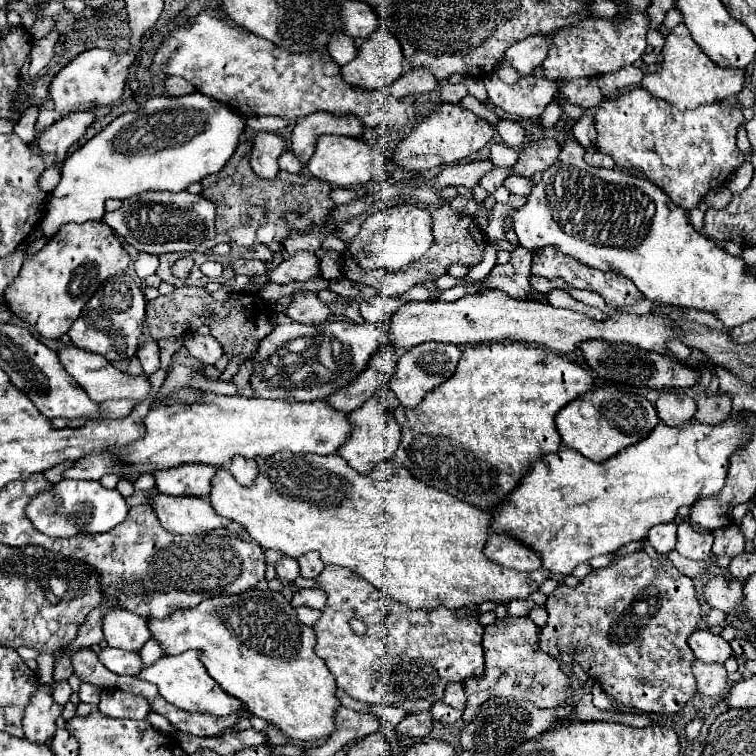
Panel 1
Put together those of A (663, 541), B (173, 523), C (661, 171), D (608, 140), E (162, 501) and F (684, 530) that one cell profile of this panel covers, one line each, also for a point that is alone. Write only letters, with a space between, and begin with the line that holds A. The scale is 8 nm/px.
A
B E
C D
F

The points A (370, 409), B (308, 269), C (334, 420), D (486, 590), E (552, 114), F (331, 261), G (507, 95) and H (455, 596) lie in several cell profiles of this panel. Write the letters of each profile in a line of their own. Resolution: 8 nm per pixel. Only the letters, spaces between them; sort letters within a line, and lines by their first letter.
A
B
C
D H
E
F
G

